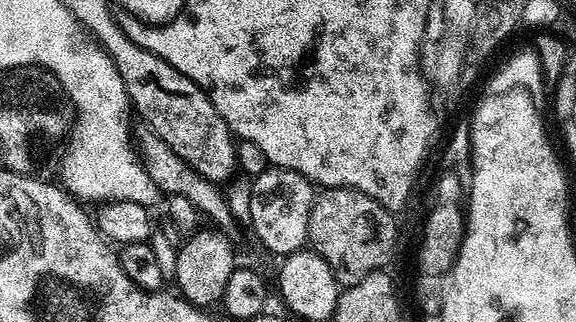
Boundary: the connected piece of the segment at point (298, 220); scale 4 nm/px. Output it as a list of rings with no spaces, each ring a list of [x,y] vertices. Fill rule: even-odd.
[[[268,167],[250,181],[252,233],[270,253],[294,253],[307,244],[308,215],[316,196],[315,186],[304,175],[291,169]]]

